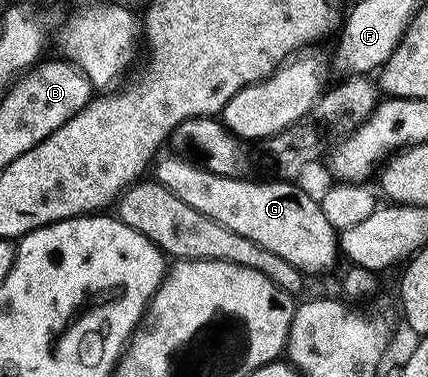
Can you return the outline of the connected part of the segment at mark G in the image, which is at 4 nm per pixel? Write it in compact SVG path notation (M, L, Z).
M181 154L165 155L158 155L155 160L156 183L187 202L191 210L199 210L199 214L207 214L219 226L251 238L251 242L271 250L271 254L279 254L302 274L325 272L339 259L339 232L329 221L330 213L321 209L316 195L308 196L303 189L296 188L296 183L256 184L250 178L220 176Z

